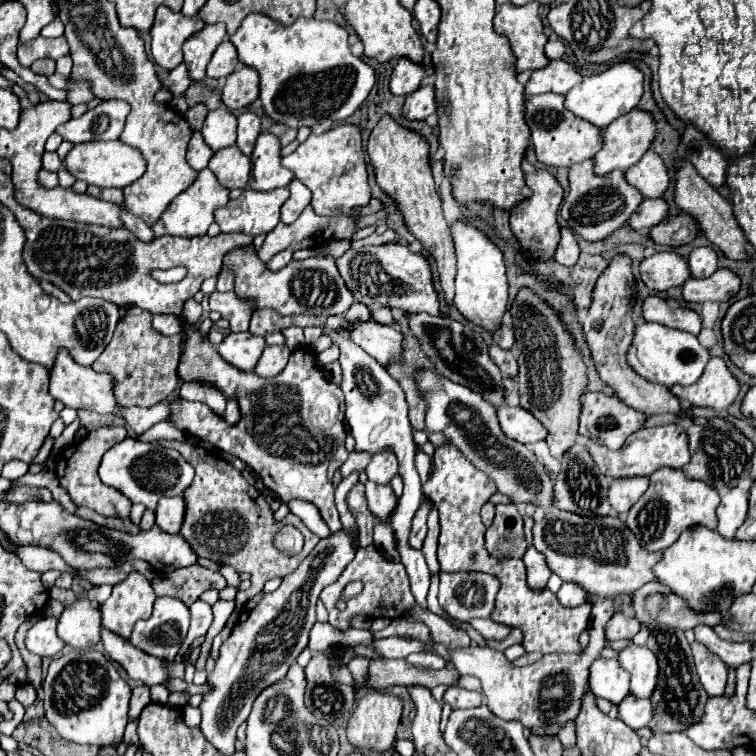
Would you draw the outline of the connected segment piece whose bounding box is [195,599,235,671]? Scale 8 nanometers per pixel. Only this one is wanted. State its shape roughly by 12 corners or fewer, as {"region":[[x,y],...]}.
{"region":[[219,600],[213,622],[201,644],[197,671],[205,669],[213,638],[224,628],[235,601]]}

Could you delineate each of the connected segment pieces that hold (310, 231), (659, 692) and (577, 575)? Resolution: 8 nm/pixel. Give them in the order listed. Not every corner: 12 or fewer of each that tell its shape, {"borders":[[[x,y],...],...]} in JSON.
{"borders":[[[306,207],[278,223],[258,249],[268,263],[284,249],[350,239],[354,217],[320,217]],[[680,629],[650,631],[656,731],[686,731],[708,699]],[[554,509],[534,547],[562,581],[596,597],[654,579],[618,517]]]}

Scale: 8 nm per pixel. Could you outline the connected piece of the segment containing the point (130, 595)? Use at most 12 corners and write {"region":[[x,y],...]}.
{"region":[[132,571],[104,601],[102,627],[128,639],[152,615],[150,581]]}

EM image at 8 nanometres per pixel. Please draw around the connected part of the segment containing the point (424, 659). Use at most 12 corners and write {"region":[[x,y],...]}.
{"region":[[414,653],[408,663],[426,665],[432,669],[446,667],[446,661],[432,653]]}

